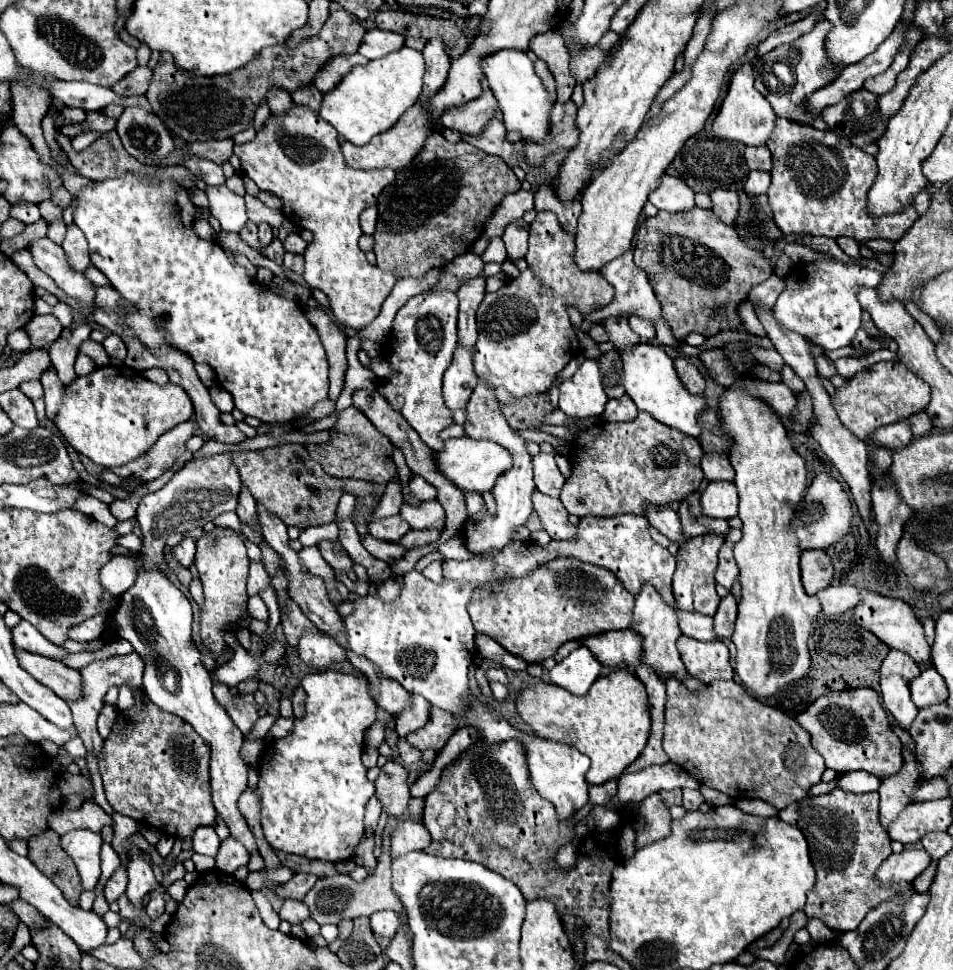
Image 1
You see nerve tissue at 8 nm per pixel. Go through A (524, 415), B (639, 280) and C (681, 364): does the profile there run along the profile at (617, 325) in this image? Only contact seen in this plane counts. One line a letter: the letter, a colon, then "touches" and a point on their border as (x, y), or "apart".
A: apart
B: touches (614, 316)
C: apart

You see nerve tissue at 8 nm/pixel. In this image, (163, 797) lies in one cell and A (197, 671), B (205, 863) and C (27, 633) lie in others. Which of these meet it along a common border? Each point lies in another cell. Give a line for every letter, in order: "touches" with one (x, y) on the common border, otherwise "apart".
A: touches (197, 733)
B: apart
C: apart

